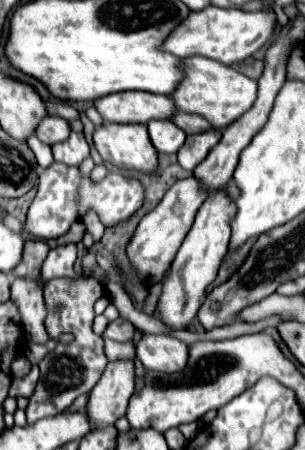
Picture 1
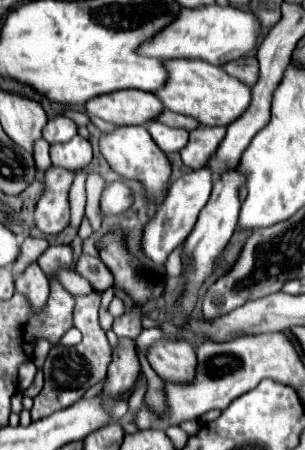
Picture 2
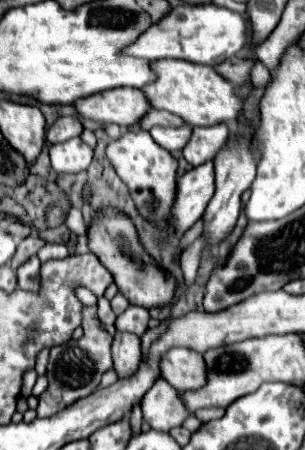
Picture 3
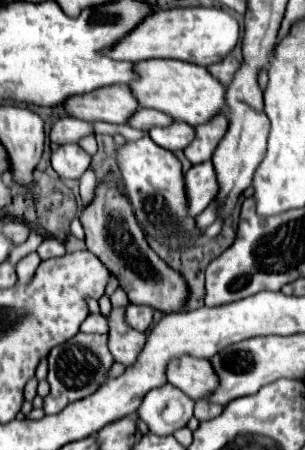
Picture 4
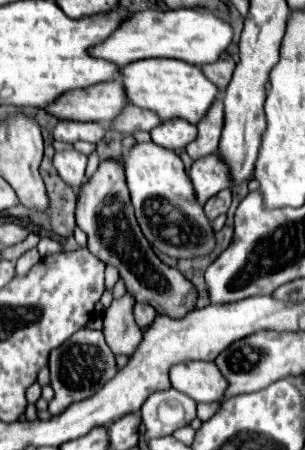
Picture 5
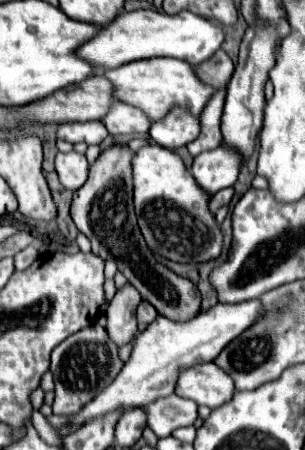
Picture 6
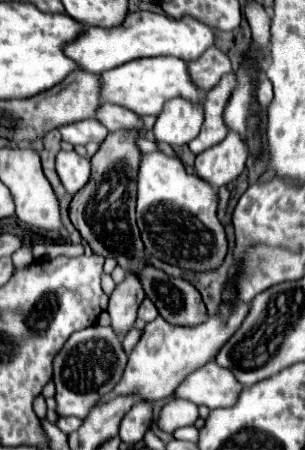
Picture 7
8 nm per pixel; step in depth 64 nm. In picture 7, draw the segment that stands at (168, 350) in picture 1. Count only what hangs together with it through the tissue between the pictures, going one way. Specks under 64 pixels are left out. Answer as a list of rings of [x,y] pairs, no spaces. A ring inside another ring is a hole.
[[[214,360],[188,374],[186,380],[176,388],[178,398],[186,398],[194,404],[204,404],[210,410],[228,408],[236,404],[242,392],[242,384],[228,372],[228,368],[220,368]]]

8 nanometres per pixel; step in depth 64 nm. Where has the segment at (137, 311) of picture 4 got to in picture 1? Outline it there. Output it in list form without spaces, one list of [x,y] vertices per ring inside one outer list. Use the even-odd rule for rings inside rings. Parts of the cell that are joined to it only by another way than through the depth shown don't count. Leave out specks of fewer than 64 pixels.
[[[118,318],[118,320],[108,324],[108,328],[104,332],[104,338],[112,338],[112,340],[118,340],[118,342],[128,342],[128,340],[134,338],[134,334],[136,334],[136,326],[130,320]]]

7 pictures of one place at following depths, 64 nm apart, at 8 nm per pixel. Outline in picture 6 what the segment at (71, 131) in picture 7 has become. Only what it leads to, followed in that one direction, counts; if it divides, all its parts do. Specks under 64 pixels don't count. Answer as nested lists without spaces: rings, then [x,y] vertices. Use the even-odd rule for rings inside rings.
[[[100,120],[94,122],[70,122],[58,126],[58,140],[66,140],[70,144],[86,142],[86,144],[100,144],[108,136],[106,126]]]

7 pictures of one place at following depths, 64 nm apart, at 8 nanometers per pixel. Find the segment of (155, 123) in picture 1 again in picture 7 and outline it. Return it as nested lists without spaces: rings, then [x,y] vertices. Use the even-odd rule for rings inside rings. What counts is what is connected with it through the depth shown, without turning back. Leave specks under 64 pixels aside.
[[[180,98],[168,100],[152,132],[158,142],[166,142],[170,146],[184,146],[198,136],[202,118],[204,110],[200,104],[192,104],[190,100]]]

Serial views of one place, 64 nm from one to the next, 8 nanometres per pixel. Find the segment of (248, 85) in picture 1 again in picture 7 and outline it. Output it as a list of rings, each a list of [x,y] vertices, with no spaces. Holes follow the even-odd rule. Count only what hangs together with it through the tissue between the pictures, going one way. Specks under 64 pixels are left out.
[[[160,56],[144,58],[144,60],[132,60],[128,64],[122,64],[120,68],[112,68],[108,72],[100,74],[100,82],[104,82],[104,88],[100,90],[100,100],[124,106],[140,116],[158,116],[164,102],[176,96],[188,98],[192,102],[202,100],[202,92],[192,84],[186,62],[174,56]]]

